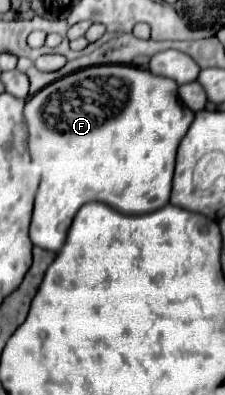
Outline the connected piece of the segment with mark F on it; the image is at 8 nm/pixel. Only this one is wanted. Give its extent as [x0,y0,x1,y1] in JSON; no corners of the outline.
[23,65,193,253]

